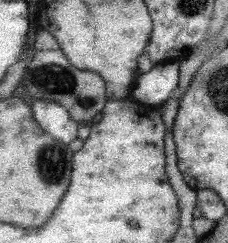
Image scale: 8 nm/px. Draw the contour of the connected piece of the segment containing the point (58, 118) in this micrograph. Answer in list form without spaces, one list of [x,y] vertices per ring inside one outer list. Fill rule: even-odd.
[[[34,98],[30,108],[40,127],[60,143],[68,145],[74,139],[76,123],[64,106],[42,98]]]

